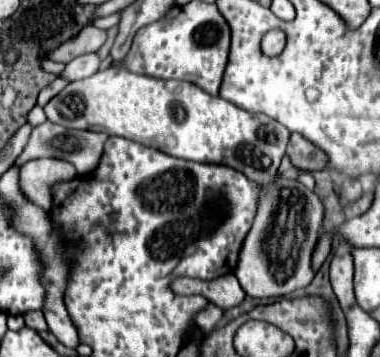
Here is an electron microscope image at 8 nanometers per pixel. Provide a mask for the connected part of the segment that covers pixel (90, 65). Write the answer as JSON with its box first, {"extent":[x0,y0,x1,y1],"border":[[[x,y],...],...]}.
{"extent":[60,53,100,83],"border":[[[96,53],[82,55],[82,57],[76,57],[74,61],[70,61],[66,65],[66,69],[60,73],[60,77],[66,79],[68,83],[78,81],[78,79],[86,79],[98,71],[98,65],[100,65],[100,59]]]}

